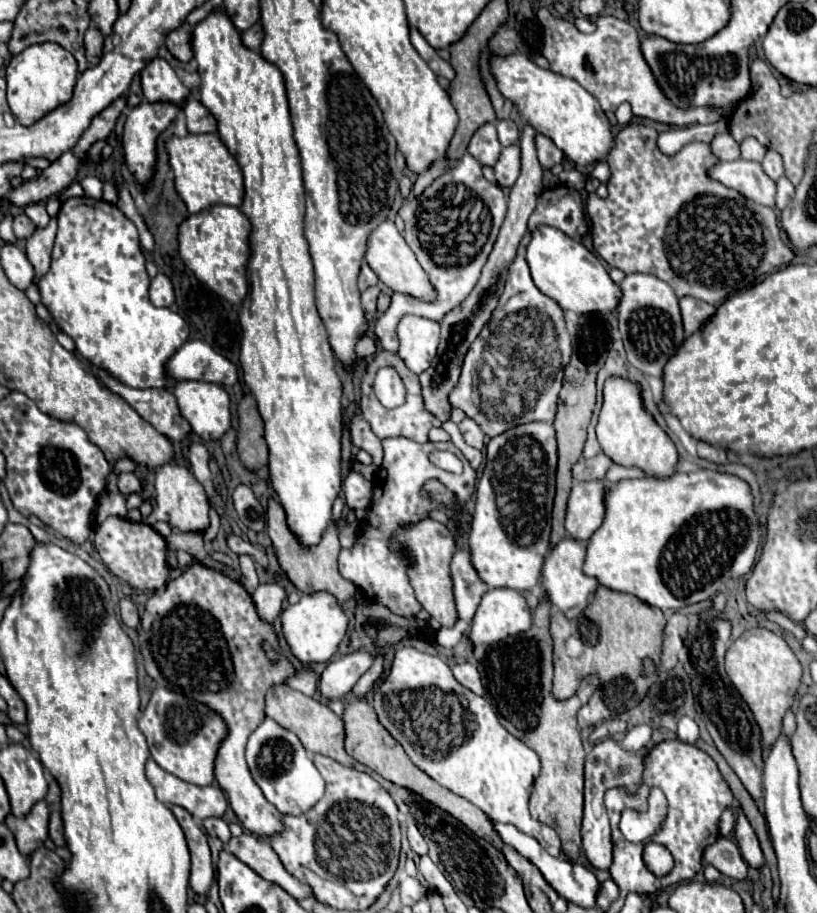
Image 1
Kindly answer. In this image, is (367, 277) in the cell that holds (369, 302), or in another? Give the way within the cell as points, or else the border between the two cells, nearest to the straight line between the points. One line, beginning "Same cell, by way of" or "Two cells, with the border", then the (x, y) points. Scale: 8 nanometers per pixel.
Two cells, with the border (360, 292), (365, 291), (365, 289), (368, 289), (369, 287), (380, 285)

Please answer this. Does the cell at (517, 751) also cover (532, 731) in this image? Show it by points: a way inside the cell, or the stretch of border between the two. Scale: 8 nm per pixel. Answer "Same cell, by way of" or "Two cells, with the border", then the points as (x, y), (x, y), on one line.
Two cells, with the border (497, 715), (499, 721), (519, 741), (523, 741), (525, 745), (528, 745), (539, 756), (540, 775), (536, 776), (529, 805)

